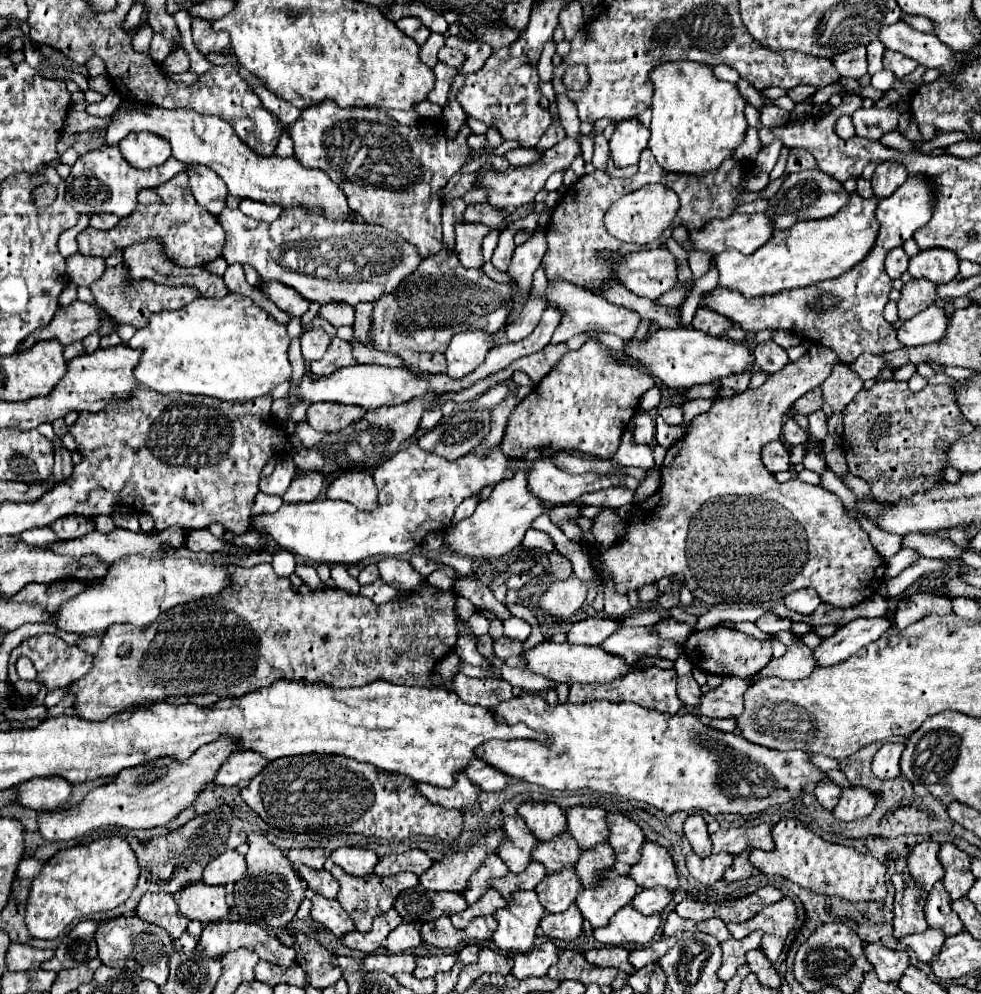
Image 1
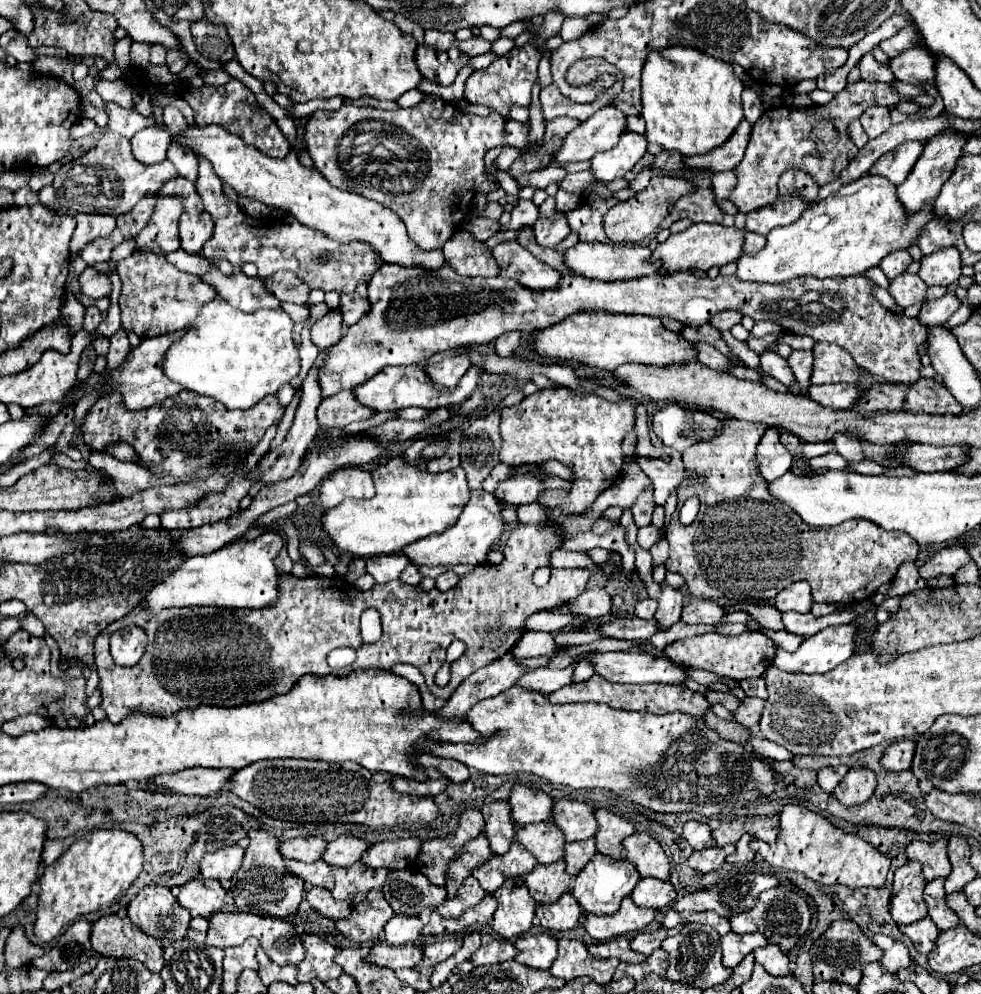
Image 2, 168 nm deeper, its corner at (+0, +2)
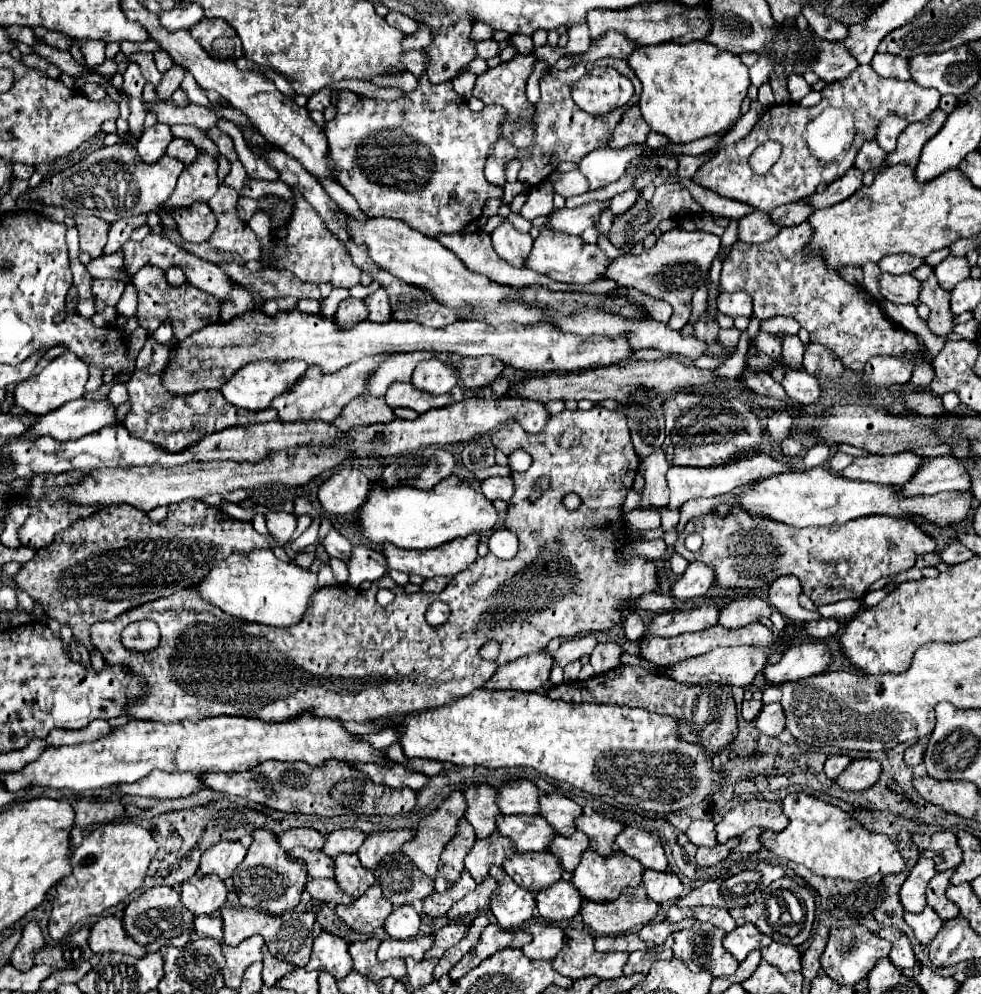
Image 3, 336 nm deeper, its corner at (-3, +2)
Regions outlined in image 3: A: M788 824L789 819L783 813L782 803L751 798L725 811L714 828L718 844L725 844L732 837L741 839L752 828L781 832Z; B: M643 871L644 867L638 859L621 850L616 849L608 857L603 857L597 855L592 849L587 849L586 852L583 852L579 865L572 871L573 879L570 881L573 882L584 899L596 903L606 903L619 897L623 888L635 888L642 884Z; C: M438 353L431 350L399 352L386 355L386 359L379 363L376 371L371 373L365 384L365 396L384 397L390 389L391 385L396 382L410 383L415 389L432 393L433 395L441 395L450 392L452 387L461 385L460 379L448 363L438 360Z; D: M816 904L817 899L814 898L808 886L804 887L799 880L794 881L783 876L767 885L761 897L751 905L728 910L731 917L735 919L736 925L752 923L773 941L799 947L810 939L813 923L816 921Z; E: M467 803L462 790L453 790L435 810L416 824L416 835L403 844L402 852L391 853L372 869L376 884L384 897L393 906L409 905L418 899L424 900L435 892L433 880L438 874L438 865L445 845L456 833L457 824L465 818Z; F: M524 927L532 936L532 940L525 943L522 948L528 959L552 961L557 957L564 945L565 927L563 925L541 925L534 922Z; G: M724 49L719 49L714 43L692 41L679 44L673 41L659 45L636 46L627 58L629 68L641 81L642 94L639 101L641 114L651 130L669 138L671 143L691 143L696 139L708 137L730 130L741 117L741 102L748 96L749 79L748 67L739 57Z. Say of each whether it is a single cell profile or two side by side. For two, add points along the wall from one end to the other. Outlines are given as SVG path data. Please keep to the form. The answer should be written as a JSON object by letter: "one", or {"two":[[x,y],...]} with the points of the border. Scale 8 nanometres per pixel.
{"A":"one","B":"one","C":{"two":[[437,358],[422,361],[412,372],[410,382]]},"D":"one","E":{"two":[[401,852],[416,866],[432,880]]},"F":"one","G":"one"}

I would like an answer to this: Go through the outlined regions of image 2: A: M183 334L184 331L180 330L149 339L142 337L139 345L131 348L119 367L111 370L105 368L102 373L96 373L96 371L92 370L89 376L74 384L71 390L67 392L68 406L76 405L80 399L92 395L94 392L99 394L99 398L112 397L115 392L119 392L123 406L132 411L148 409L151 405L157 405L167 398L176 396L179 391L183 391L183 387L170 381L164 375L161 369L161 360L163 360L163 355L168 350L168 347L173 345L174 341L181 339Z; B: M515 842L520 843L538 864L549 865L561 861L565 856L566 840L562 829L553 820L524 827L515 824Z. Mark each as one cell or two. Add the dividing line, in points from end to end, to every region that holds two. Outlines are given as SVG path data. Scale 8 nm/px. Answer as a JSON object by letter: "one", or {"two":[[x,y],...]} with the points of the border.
{"A":"one","B":"one"}

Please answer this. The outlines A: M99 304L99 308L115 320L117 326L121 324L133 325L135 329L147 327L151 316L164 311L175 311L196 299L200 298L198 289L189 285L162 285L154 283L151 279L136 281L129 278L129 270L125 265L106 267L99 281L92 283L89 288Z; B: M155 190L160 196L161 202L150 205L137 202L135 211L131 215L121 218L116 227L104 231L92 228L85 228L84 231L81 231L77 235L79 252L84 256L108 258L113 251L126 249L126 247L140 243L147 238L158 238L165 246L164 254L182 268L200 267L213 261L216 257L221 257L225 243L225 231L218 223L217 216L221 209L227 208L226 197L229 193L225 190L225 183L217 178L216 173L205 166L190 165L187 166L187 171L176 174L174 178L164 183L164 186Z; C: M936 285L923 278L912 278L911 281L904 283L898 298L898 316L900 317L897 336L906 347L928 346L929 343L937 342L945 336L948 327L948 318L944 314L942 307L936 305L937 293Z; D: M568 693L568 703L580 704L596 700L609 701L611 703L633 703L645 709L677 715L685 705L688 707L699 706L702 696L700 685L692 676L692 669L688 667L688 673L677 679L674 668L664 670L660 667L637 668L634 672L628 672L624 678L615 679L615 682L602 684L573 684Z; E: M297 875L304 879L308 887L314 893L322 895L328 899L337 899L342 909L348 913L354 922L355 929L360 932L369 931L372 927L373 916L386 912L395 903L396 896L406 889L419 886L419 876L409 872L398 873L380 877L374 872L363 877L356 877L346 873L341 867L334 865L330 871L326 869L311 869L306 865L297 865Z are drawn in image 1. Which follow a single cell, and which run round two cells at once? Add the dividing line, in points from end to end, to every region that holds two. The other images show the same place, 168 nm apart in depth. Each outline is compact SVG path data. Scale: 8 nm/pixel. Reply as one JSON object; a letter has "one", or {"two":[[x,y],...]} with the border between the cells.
{"A":"one","B":{"two":[[185,172],[188,178],[188,186],[195,200],[216,216]]},"C":{"two":[[933,303],[917,313],[901,322]]},"D":{"two":[[677,679],[675,694],[685,704]]},"E":{"two":[[330,871],[338,884],[336,898]]}}

